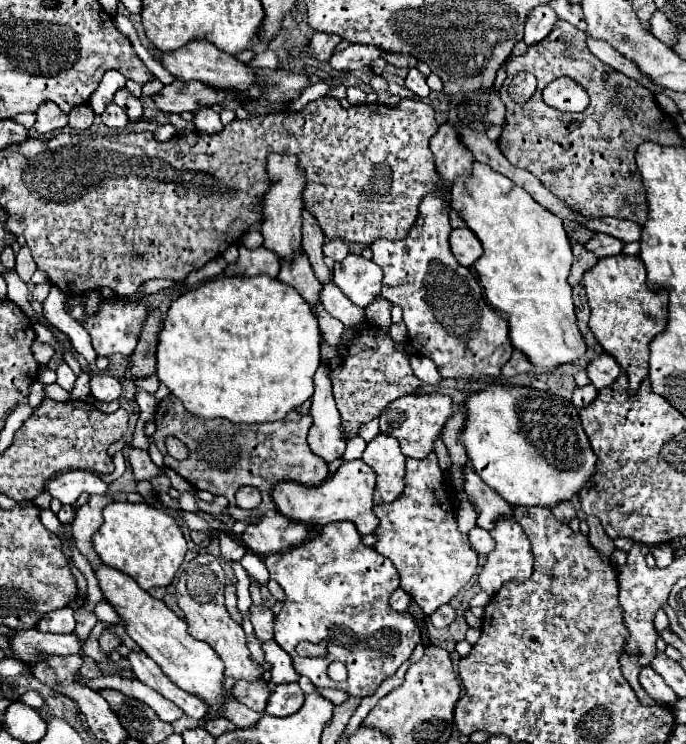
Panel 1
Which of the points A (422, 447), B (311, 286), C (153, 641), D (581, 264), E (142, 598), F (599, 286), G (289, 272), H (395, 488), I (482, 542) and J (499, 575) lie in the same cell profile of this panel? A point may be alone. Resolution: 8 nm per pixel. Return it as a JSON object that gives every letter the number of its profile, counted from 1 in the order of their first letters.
{"A":1,"B":2,"C":3,"D":4,"E":3,"F":5,"G":2,"H":6,"I":7,"J":8}

